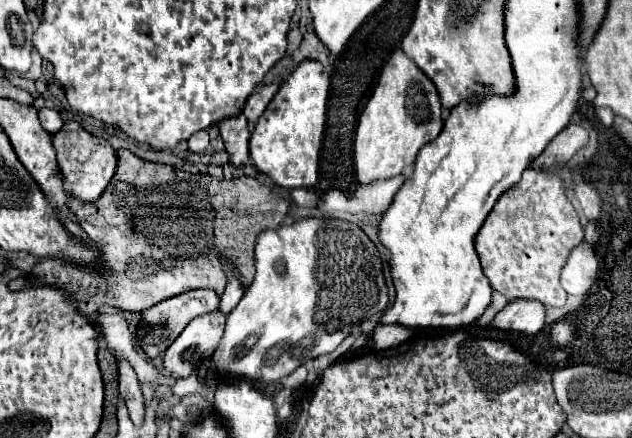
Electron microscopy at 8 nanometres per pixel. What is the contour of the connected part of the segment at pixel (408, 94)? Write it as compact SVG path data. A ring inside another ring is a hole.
M395 49L357 121L353 153L359 183L369 185L373 181L401 175L407 165L415 163L419 149L431 143L441 129L441 105L435 85L431 85L431 81L427 81L427 77L403 57L401 49Z

